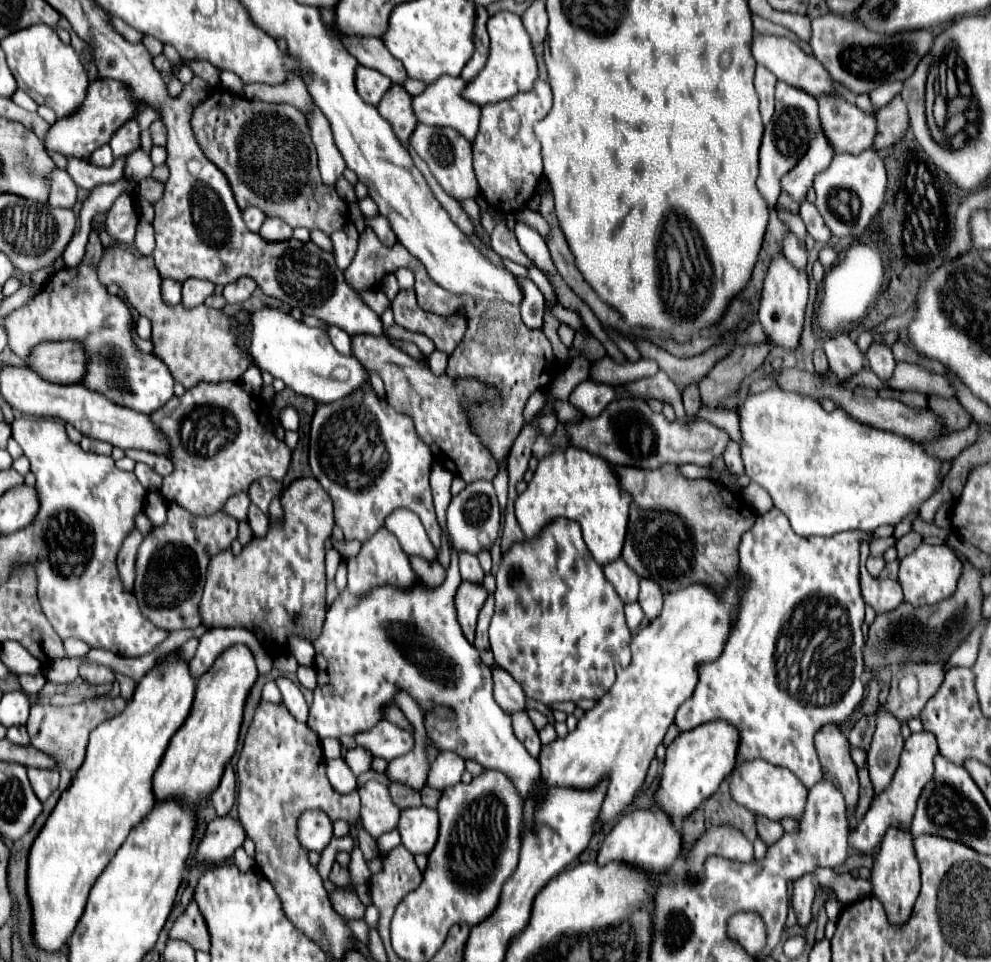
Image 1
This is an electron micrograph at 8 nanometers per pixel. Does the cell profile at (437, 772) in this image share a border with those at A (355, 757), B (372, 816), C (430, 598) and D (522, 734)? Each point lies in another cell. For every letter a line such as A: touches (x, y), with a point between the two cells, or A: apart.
A: apart
B: apart
C: touches (453, 751)
D: apart

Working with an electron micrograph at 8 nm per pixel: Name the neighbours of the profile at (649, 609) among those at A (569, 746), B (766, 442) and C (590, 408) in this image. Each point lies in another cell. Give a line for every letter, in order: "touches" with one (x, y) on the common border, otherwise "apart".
A: touches (661, 608)
B: apart
C: apart

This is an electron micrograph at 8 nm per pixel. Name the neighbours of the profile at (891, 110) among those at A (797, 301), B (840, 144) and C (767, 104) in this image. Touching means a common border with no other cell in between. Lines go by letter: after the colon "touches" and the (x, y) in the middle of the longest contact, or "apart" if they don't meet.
A: apart
B: touches (875, 130)
C: apart

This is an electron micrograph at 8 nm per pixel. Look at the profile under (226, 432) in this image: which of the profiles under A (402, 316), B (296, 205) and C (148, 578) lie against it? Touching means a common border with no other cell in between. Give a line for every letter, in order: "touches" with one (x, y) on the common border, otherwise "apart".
A: apart
B: apart
C: touches (191, 512)

